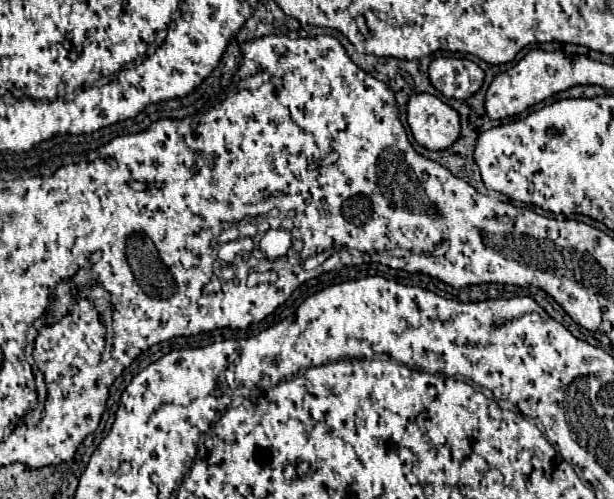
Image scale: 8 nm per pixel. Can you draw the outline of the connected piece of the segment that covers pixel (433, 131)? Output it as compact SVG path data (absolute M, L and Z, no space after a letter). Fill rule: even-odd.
M415 94L409 98L407 122L415 142L427 150L449 148L461 132L459 114L431 94Z

